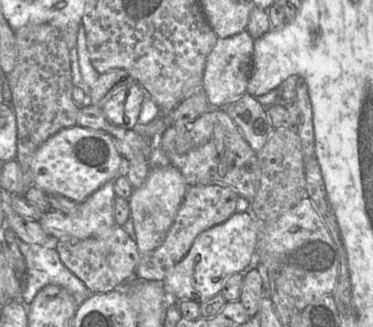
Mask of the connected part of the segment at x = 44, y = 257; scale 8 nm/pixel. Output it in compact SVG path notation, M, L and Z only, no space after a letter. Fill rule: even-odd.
M17 236L18 248L27 265L27 283L21 302L28 306L45 286L53 284L66 289L81 304L90 295L90 290L60 260L54 246L25 243Z

